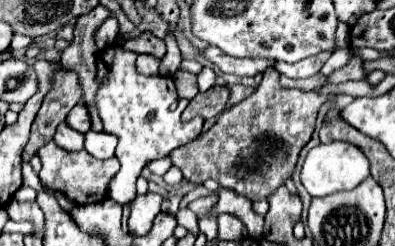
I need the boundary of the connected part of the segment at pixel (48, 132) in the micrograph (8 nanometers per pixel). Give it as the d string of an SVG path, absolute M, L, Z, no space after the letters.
M56 73L52 91L44 97L44 103L32 123L32 135L30 141L24 147L22 161L30 161L32 155L52 141L56 127L68 117L70 109L82 99L82 89L76 73Z

